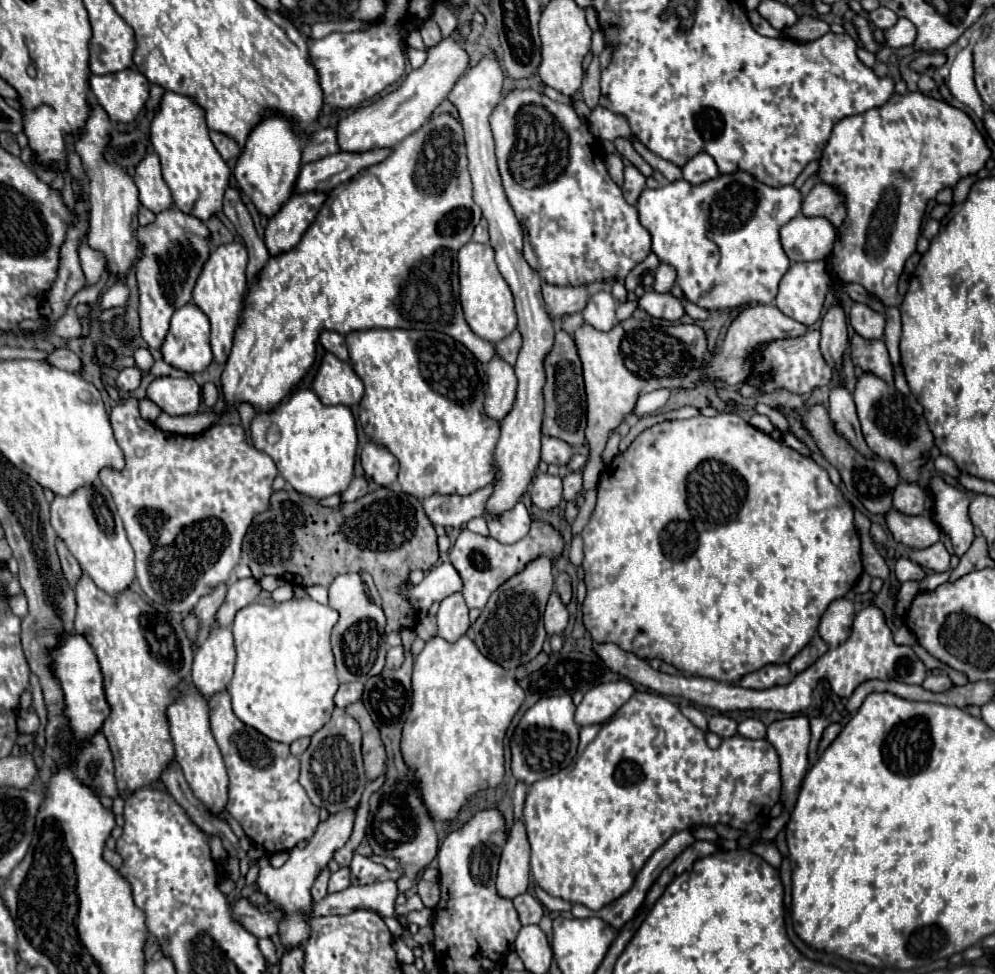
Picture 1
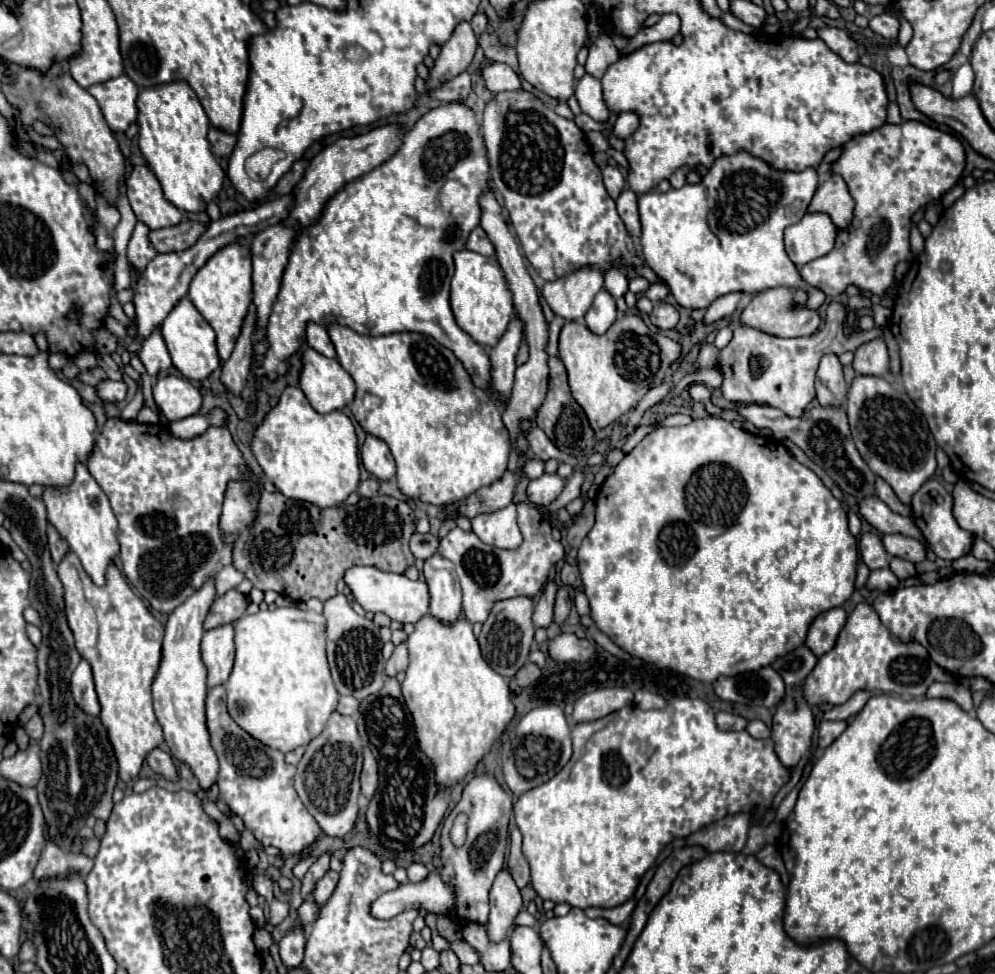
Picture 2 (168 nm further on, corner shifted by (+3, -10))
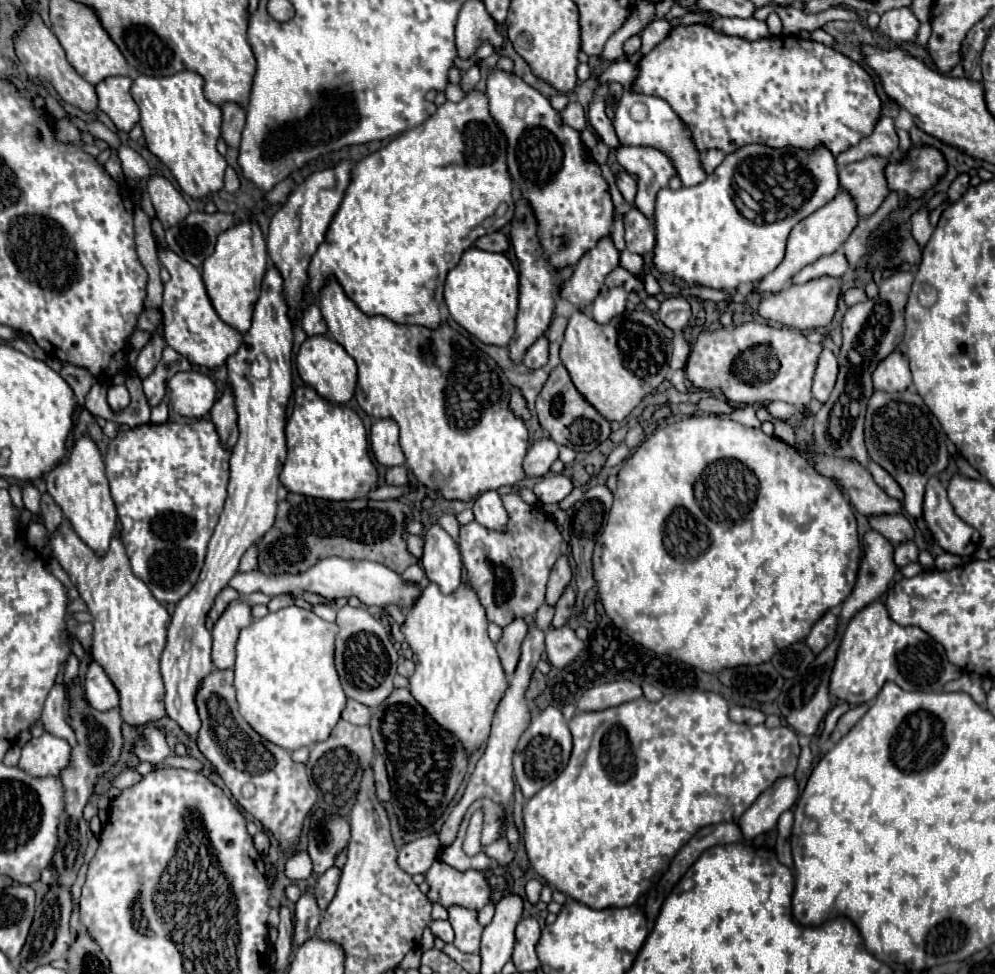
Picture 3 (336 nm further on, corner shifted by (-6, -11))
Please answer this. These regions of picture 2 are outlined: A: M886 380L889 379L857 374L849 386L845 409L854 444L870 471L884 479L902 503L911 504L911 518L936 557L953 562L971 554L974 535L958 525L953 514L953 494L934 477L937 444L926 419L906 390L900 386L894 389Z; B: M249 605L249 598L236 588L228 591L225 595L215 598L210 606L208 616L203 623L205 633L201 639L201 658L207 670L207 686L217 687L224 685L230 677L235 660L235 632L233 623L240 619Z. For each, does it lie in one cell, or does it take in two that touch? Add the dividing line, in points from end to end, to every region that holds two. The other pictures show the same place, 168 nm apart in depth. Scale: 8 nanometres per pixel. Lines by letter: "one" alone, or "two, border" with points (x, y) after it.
A: two, border (933, 477), (929, 478), (915, 492), (911, 498), (911, 503)
B: two, border (232, 624), (216, 626), (205, 631)

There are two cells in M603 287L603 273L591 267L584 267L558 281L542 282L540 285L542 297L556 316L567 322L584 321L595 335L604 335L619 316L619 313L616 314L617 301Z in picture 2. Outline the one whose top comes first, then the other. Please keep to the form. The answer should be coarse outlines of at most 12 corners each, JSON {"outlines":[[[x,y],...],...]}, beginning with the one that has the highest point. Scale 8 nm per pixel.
{"outlines":[[[584,267],[542,282],[556,316],[583,321],[604,287],[603,273]],[[599,291],[583,318],[589,331],[604,335],[619,316],[617,301]]]}

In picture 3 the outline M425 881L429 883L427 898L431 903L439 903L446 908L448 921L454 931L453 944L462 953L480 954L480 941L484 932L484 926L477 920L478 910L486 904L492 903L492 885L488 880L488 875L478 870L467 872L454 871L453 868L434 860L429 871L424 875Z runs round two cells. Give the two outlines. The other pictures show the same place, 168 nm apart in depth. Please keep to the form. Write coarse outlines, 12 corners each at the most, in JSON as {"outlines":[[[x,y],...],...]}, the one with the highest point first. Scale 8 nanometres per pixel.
{"outlines":[[[434,860],[429,901],[478,911],[492,903],[484,872],[461,873]],[[450,905],[453,944],[462,953],[480,954],[484,926],[478,912]]]}

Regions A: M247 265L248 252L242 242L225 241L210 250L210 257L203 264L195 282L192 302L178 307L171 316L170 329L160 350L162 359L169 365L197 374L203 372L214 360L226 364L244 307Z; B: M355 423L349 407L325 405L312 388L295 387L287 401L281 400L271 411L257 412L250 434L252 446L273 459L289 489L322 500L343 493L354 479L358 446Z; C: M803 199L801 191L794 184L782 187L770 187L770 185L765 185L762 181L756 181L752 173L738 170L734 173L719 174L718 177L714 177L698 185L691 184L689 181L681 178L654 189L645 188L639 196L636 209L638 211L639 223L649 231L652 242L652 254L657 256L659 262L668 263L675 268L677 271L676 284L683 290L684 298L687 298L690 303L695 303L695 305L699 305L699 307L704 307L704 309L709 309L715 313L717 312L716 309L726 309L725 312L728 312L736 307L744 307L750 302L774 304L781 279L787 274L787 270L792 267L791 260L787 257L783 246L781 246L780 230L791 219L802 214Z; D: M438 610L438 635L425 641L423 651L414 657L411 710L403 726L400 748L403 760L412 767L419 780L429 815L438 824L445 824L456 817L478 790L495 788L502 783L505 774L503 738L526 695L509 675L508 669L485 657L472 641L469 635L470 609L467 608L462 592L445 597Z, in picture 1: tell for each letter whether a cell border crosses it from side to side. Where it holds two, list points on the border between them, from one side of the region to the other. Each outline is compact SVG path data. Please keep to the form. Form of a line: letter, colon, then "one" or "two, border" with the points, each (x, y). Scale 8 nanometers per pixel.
A: two, border (192, 301), (209, 321), (209, 344), (214, 359)
B: one
C: one
D: two, border (468, 634), (465, 633), (454, 641), (446, 640), (442, 636), (437, 635)

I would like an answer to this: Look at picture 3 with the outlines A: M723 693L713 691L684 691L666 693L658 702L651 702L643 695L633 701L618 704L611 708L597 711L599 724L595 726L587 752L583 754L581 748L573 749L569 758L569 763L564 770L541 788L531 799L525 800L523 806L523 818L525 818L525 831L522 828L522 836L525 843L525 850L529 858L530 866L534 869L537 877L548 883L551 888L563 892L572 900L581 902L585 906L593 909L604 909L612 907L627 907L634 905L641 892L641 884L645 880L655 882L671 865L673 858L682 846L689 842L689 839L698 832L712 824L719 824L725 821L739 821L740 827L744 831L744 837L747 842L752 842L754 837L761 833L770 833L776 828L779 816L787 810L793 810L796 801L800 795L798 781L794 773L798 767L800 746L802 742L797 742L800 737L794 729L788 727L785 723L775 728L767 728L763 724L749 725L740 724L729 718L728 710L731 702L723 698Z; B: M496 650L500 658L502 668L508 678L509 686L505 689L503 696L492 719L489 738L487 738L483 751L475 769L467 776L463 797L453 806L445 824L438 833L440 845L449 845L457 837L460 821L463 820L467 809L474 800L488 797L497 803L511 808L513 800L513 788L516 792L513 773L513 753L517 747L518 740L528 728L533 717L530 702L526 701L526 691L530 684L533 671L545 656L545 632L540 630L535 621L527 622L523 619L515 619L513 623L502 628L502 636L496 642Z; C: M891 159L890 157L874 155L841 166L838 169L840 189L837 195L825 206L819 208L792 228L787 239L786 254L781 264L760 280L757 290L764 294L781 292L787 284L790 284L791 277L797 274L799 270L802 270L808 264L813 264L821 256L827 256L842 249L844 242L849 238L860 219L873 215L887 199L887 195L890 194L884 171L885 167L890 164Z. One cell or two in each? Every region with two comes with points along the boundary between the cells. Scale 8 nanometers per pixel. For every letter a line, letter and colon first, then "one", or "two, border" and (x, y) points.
A: two, border (793, 775), (780, 776), (756, 798), (738, 820)
B: two, border (528, 622), (527, 630), (521, 640), (520, 655), (509, 679)
C: two, border (840, 187), (854, 199), (856, 211), (861, 217)

